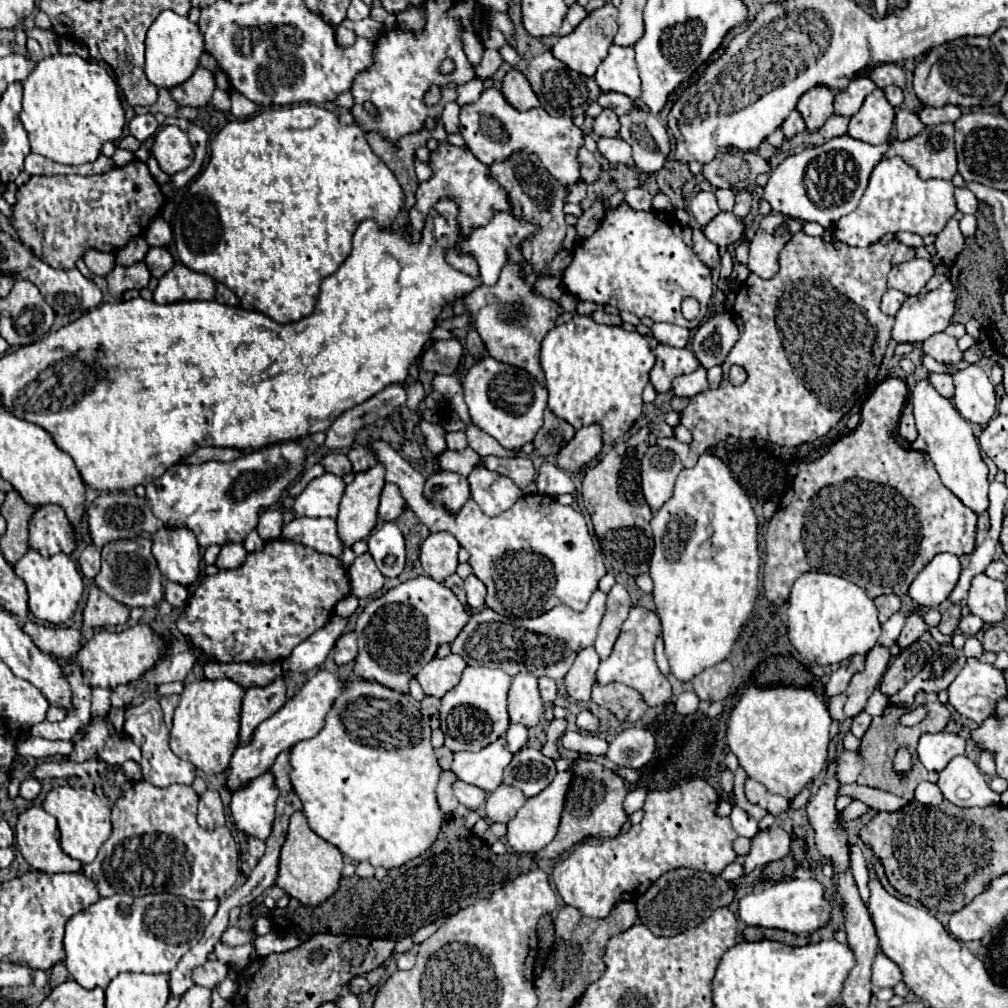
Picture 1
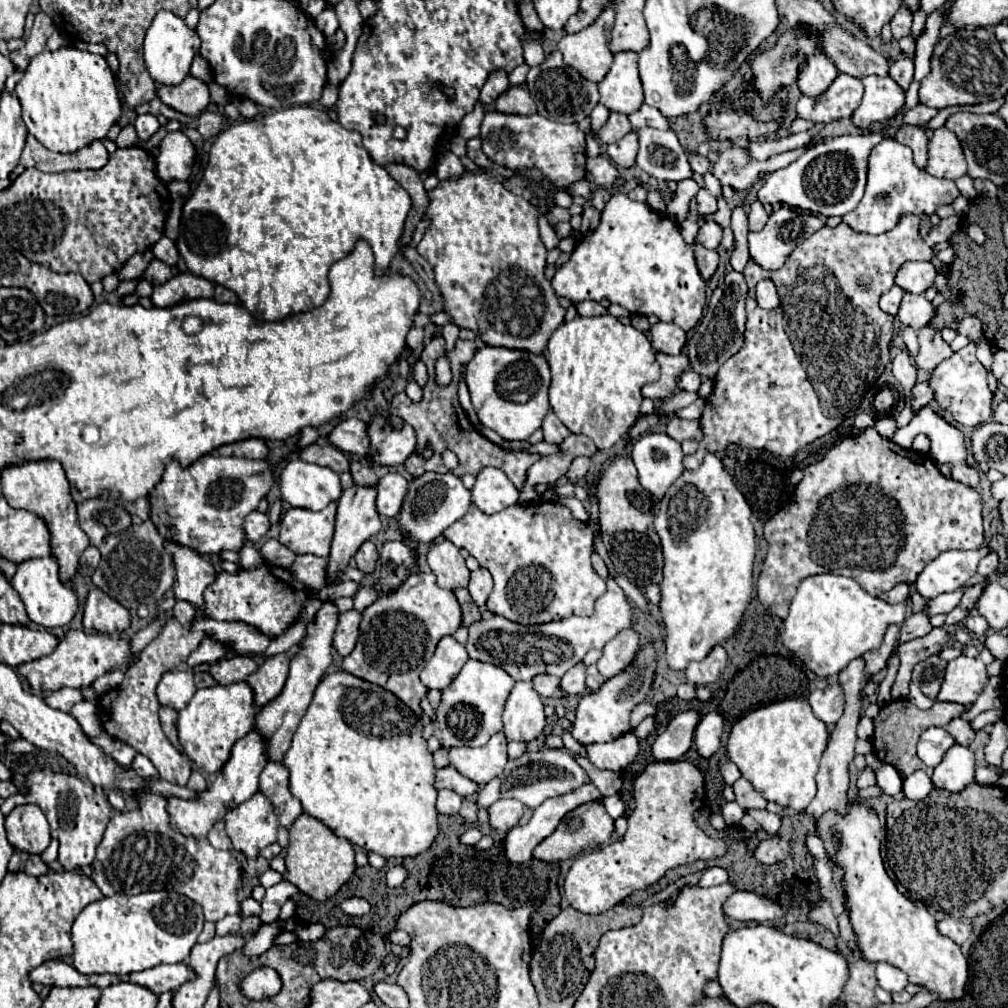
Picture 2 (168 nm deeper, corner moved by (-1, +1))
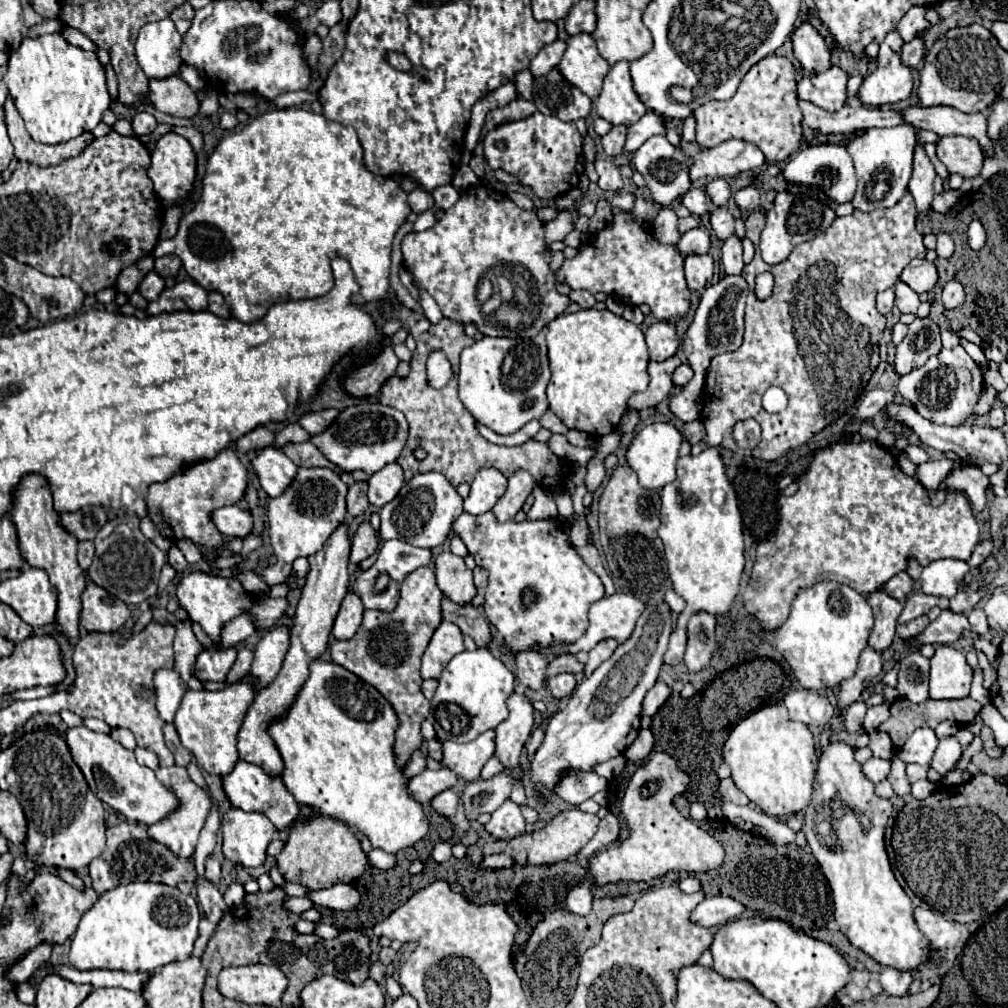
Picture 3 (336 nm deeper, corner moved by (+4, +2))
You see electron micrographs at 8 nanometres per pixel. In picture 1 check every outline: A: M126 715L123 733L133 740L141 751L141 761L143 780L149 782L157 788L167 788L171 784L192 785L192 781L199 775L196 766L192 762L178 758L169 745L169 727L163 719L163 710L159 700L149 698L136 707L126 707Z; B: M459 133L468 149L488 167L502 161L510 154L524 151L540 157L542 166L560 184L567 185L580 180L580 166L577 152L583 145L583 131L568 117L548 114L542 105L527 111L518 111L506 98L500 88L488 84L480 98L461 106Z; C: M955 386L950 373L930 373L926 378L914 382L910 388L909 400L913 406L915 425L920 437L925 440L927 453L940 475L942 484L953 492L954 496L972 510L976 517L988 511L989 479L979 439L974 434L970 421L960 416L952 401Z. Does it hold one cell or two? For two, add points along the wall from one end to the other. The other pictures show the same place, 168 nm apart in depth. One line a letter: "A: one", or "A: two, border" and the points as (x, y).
A: one
B: one
C: two, border (927, 376), (931, 385), (951, 400)

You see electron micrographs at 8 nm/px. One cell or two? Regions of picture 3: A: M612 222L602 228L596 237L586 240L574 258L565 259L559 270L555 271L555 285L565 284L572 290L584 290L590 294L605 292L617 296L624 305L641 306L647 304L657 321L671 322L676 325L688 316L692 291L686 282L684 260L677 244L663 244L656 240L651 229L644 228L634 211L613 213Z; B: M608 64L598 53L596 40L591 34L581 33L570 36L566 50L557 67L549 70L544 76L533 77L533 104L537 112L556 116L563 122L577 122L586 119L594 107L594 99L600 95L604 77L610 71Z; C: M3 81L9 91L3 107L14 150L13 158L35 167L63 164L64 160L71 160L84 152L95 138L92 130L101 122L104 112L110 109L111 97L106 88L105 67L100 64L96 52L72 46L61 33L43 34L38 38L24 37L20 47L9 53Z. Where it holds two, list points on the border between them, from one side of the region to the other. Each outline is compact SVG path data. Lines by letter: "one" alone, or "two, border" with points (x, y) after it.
A: one
B: two, border (557, 66), (559, 71), (571, 83), (593, 100)
C: two, border (9, 96), (27, 133), (36, 141), (48, 144), (61, 143), (83, 131), (90, 132)

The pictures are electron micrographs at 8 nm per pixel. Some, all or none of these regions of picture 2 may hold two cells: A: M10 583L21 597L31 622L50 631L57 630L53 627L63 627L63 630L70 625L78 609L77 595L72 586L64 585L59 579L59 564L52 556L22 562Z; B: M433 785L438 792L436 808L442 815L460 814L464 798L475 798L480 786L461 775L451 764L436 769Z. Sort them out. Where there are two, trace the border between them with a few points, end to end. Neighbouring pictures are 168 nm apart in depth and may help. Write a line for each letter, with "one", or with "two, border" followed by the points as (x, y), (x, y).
A: one
B: two, border (438, 792), (443, 788), (448, 788), (454, 790), (463, 798)

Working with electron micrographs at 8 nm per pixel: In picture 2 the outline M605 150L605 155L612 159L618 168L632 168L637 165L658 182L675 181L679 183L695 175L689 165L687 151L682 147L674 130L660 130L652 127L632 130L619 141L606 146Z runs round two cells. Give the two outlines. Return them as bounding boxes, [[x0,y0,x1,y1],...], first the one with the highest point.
[[636,127,695,183],[605,130,639,168]]

